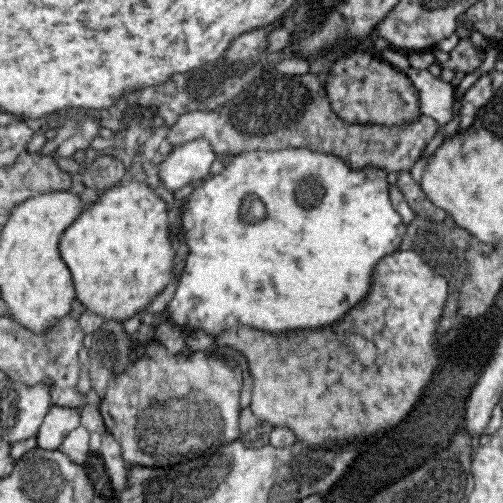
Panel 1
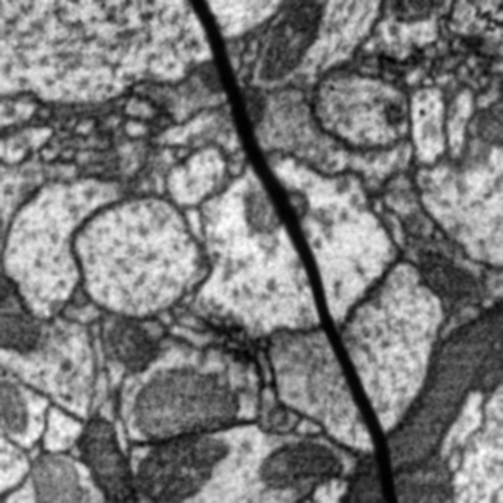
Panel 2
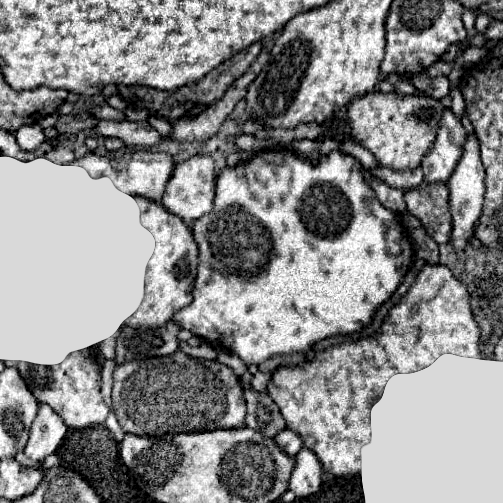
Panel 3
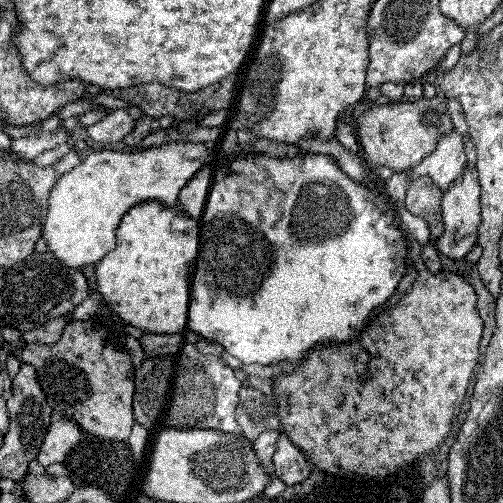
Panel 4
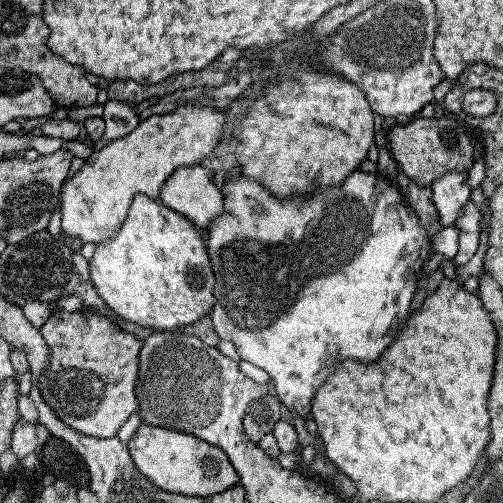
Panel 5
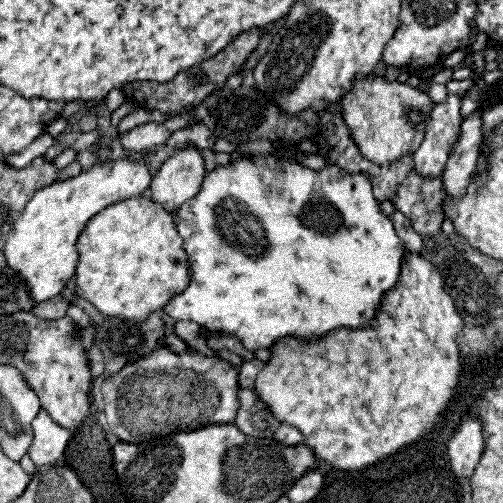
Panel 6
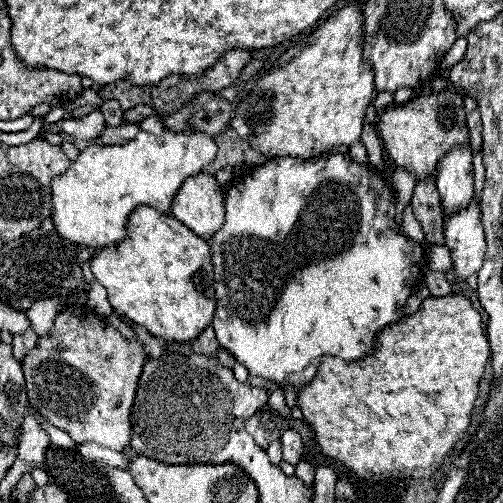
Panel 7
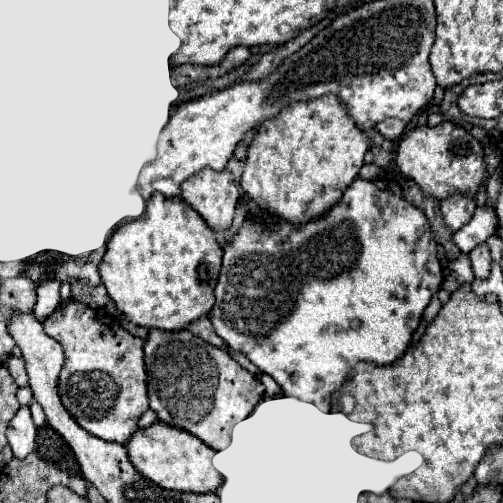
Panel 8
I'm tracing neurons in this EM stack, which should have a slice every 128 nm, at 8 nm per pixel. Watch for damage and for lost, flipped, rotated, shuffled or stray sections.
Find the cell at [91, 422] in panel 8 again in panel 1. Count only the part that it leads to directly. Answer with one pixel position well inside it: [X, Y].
[55, 357]

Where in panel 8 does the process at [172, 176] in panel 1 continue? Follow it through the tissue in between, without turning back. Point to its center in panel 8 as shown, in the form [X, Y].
[212, 193]

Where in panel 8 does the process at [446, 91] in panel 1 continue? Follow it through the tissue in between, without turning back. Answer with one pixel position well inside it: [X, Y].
[457, 212]

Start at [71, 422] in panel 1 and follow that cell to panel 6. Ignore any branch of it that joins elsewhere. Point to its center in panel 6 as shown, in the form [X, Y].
[50, 442]

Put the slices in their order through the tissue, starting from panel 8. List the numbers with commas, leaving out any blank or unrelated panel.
8, 5, 7, 4, 3, 6, 2, 1

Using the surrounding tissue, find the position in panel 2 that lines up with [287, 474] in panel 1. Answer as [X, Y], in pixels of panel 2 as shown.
[312, 463]

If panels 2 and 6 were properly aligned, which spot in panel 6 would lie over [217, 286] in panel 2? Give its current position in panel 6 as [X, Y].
[198, 286]

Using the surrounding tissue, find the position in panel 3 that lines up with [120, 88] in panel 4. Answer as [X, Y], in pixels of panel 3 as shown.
[108, 84]

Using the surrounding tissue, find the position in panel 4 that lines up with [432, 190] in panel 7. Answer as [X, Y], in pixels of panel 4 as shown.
[428, 187]

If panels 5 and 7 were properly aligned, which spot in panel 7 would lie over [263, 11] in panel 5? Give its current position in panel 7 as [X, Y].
[266, 15]

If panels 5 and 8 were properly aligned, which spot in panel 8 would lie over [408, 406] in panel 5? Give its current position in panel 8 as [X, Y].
[412, 403]

